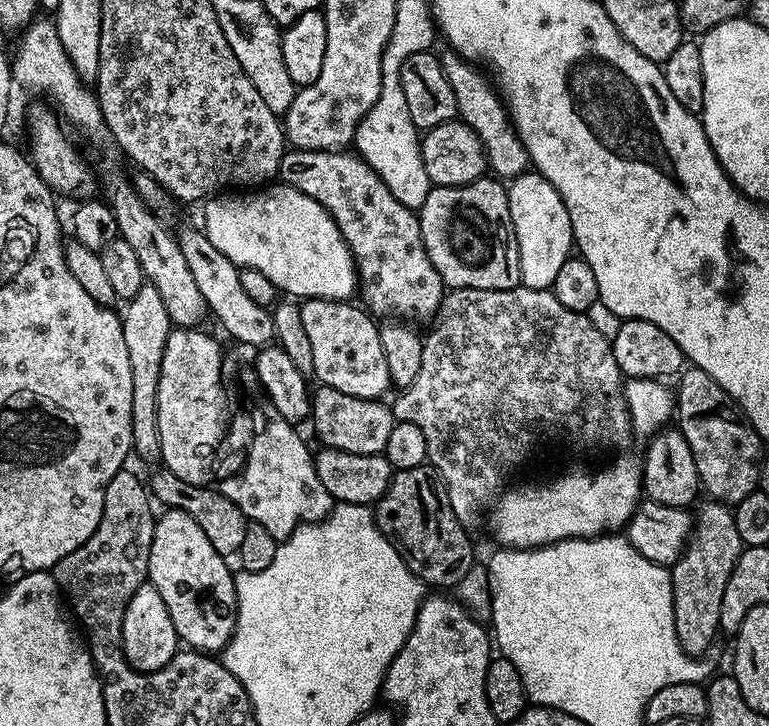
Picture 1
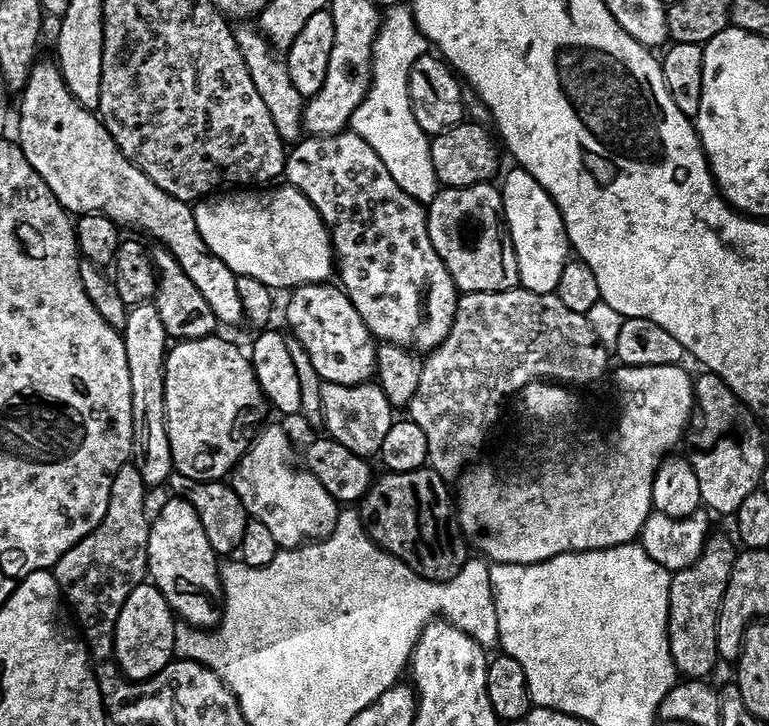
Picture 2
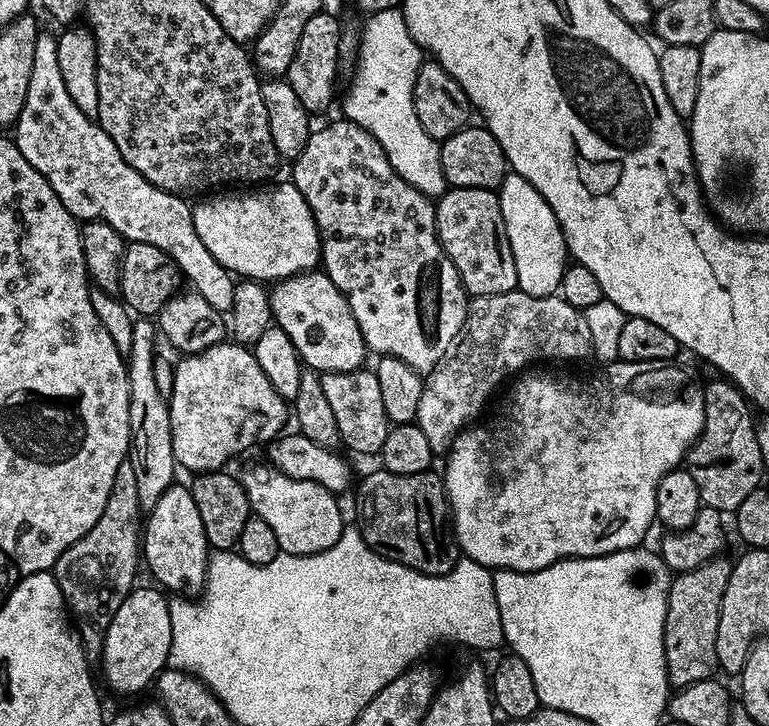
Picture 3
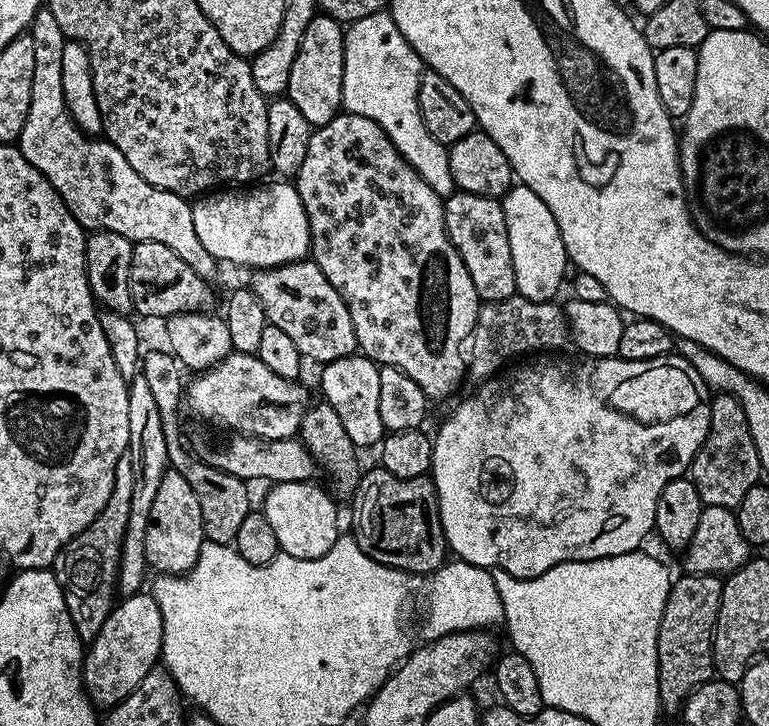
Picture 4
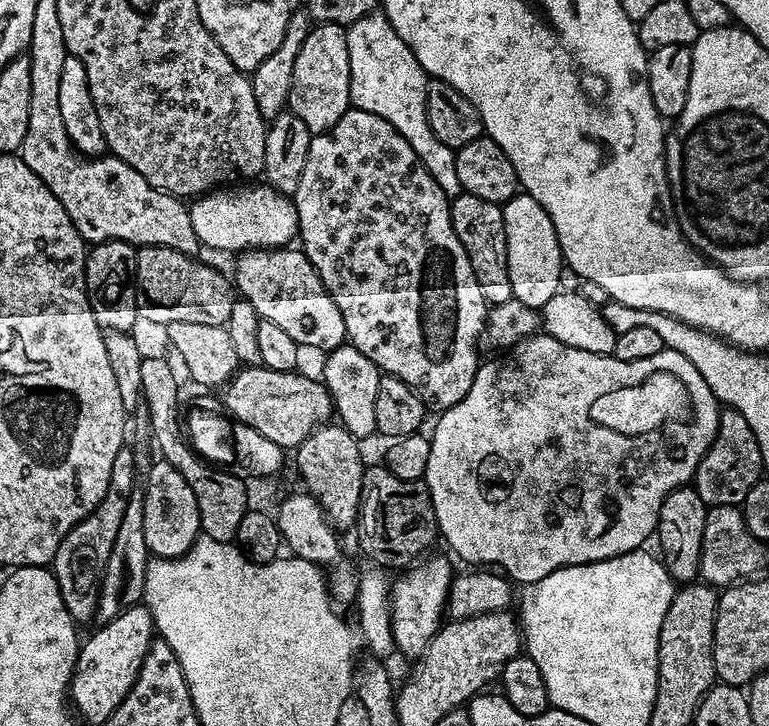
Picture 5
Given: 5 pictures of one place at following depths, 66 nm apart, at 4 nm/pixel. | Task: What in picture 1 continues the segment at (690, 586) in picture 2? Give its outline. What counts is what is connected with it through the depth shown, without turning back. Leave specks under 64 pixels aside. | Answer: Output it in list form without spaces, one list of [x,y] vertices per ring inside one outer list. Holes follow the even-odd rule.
[[[719,502],[707,503],[701,503],[695,509],[694,527],[688,546],[670,568],[674,630],[678,634],[678,642],[688,654],[699,657],[707,653],[704,651],[720,632],[722,594],[726,594],[726,582],[730,582],[730,574],[742,551],[733,509]]]

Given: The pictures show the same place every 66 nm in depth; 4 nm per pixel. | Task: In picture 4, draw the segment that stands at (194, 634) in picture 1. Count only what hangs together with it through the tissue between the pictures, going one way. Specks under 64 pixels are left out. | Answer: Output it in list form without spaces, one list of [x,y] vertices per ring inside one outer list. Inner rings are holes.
[[[169,470],[162,474],[162,482],[154,497],[154,506],[150,506],[150,526],[146,530],[146,558],[149,565],[160,574],[179,576],[189,572],[198,562],[198,554],[206,543],[204,527],[202,526],[202,509],[198,502],[198,494],[194,494],[194,486],[186,482],[180,472]]]

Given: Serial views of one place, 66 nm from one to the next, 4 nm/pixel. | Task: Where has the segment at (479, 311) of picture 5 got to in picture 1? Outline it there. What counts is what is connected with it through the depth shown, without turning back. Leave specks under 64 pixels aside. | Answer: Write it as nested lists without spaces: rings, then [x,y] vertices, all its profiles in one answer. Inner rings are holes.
[[[292,148],[285,151],[278,176],[291,188],[302,190],[302,194],[314,198],[314,202],[321,204],[334,218],[356,263],[358,296],[364,299],[363,307],[373,317],[388,316],[384,318],[399,318],[404,322],[435,321],[446,289],[438,270],[434,270],[434,262],[430,262],[424,249],[419,215],[413,209],[402,206],[402,202],[398,202],[398,198],[390,194],[386,182],[382,182],[382,178],[359,154],[352,150],[320,151]]]

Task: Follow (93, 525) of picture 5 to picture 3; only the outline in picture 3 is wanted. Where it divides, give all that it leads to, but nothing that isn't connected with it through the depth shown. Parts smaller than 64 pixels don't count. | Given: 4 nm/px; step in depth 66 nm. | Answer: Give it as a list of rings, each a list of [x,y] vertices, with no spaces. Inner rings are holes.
[[[125,462],[118,466],[118,474],[114,474],[114,486],[110,486],[110,498],[106,498],[102,518],[98,518],[87,534],[61,554],[54,569],[64,603],[89,661],[99,661],[106,630],[114,614],[118,614],[118,606],[122,606],[125,596],[137,583],[136,567],[141,567],[141,564],[142,509],[138,502],[134,469]]]

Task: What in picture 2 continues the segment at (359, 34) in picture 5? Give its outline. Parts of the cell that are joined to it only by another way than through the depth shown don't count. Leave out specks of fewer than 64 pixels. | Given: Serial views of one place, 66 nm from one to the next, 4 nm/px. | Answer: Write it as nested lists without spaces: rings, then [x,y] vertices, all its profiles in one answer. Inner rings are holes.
[[[401,2],[393,8],[383,9],[380,29],[377,30],[377,36],[373,42],[372,81],[350,121],[351,131],[356,132],[358,138],[365,140],[374,150],[374,154],[378,154],[378,158],[382,158],[382,166],[390,170],[390,178],[394,178],[394,182],[398,182],[398,186],[402,186],[402,190],[410,194],[410,198],[414,198],[419,204],[425,206],[436,197],[442,185],[440,179],[434,174],[434,162],[430,158],[432,149],[430,137],[414,119],[414,110],[410,106],[410,94],[408,93],[408,79],[410,78],[410,66],[418,62],[418,58],[425,55],[429,48],[428,39],[418,30],[412,9],[407,3]]]

